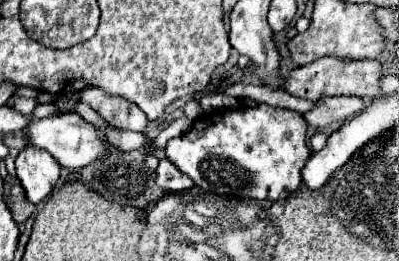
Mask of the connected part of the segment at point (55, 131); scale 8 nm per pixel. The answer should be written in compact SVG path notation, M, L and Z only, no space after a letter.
M55 114L47 118L35 118L25 126L25 144L49 152L63 168L83 168L107 152L107 136L101 128L85 122L77 114Z

